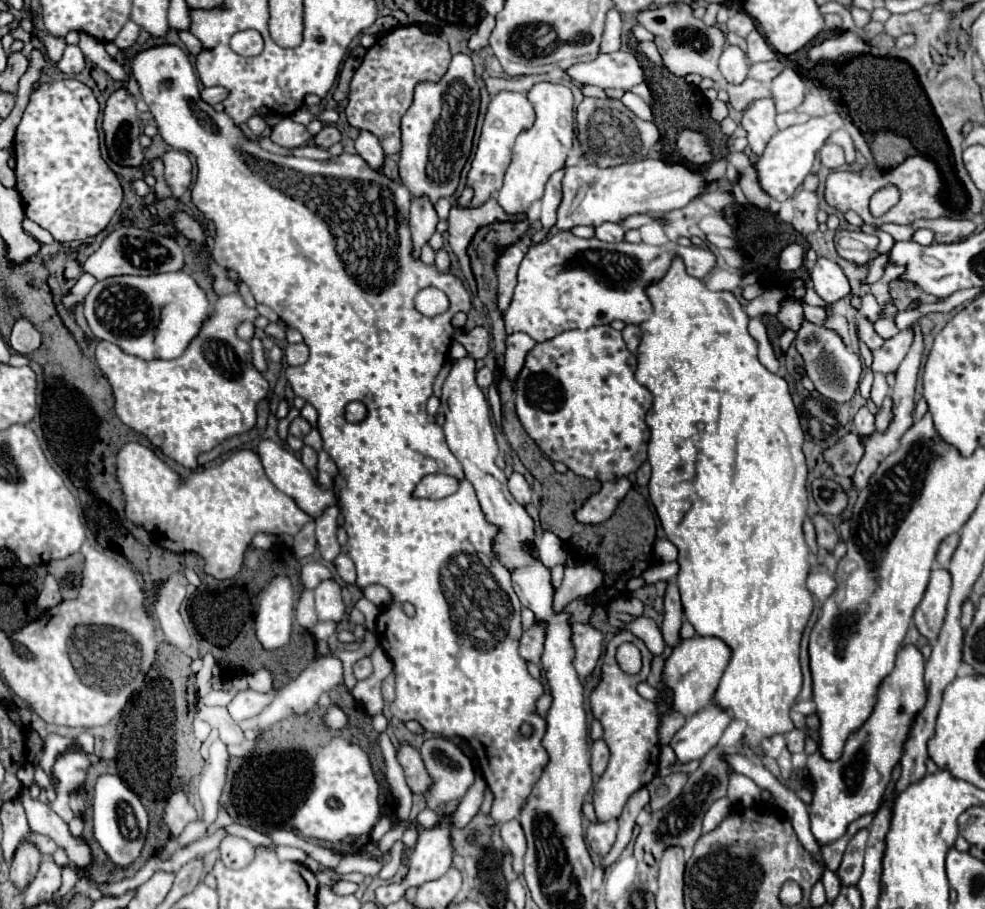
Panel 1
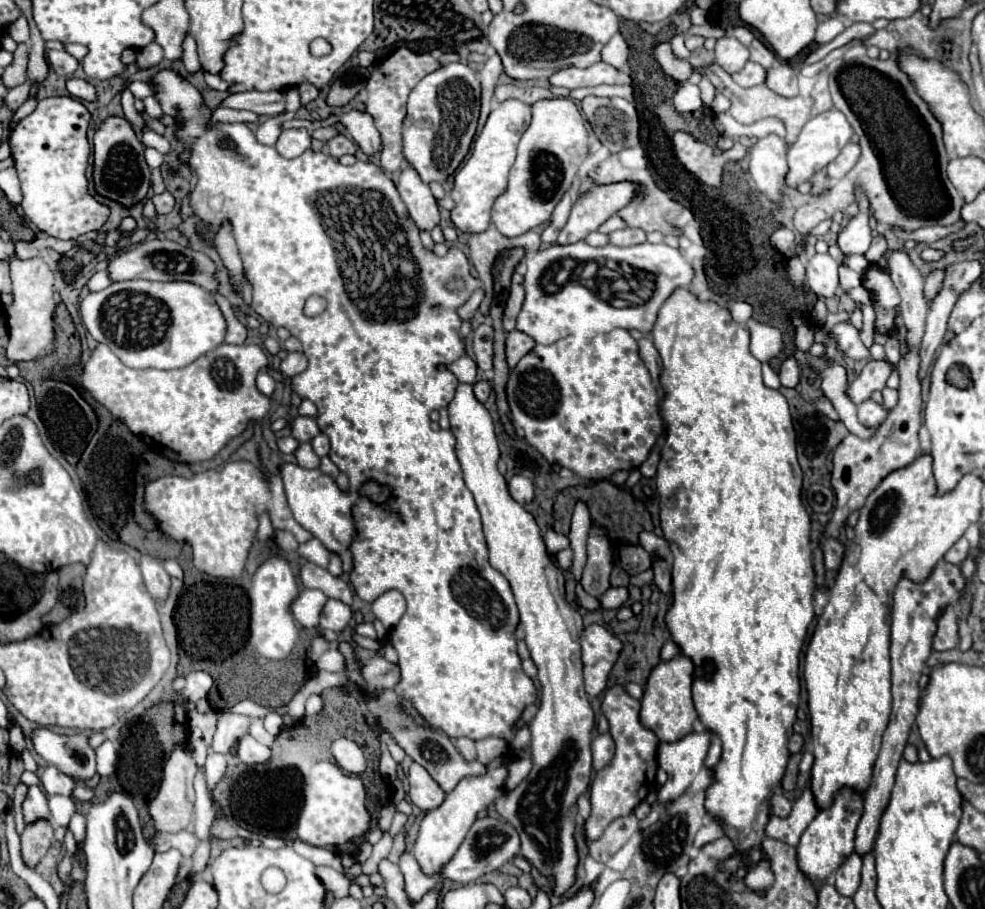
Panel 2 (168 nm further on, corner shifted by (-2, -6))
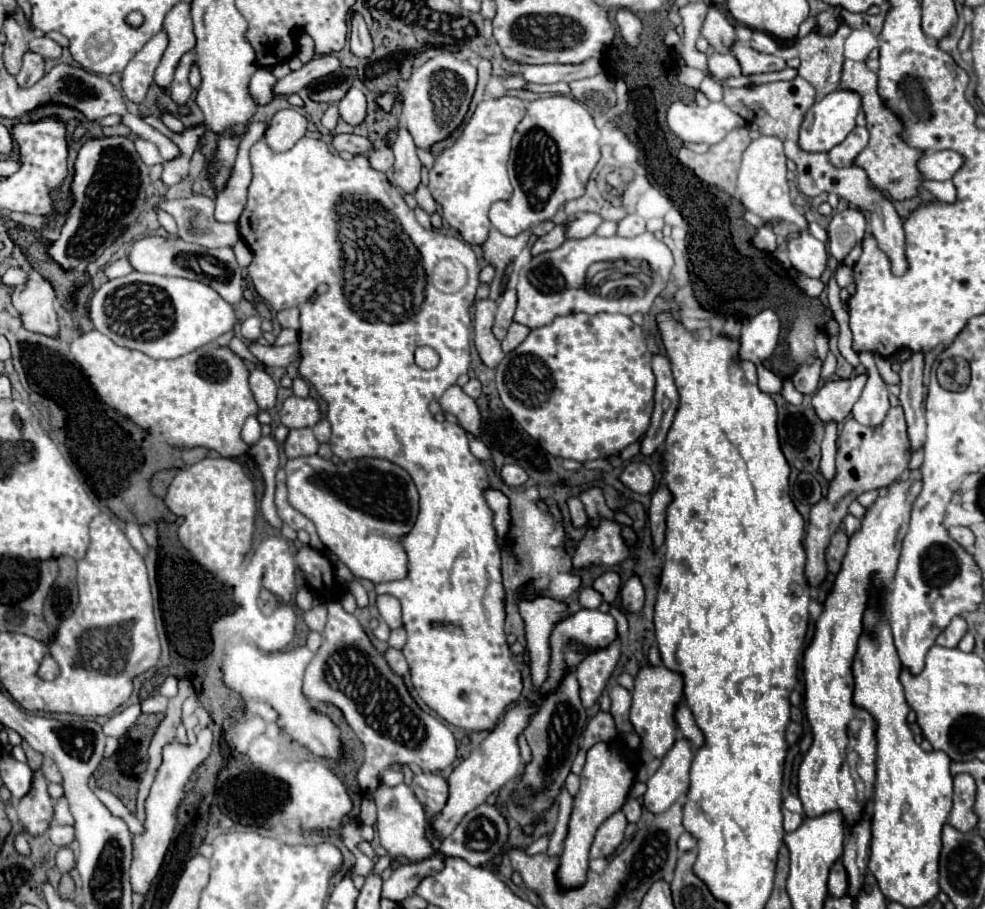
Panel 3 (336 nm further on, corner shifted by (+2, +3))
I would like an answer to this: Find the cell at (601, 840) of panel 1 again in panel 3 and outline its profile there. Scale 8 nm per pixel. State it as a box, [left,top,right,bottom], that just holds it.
[591,811,627,859]

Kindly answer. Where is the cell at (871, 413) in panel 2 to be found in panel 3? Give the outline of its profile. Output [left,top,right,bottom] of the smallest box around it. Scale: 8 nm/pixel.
[853,357,889,425]

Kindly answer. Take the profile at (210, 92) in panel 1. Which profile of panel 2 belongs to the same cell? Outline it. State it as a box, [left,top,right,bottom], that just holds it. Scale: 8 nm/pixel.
[221,92,285,116]

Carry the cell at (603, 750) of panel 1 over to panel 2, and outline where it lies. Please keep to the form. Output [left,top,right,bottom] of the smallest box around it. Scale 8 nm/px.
[593,734,613,770]

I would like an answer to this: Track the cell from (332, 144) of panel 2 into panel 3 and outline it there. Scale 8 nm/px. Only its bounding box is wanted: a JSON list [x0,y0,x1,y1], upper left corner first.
[333,135,373,155]

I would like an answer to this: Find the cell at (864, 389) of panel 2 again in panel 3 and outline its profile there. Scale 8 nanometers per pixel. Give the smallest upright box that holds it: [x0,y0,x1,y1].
[813,375,865,423]

